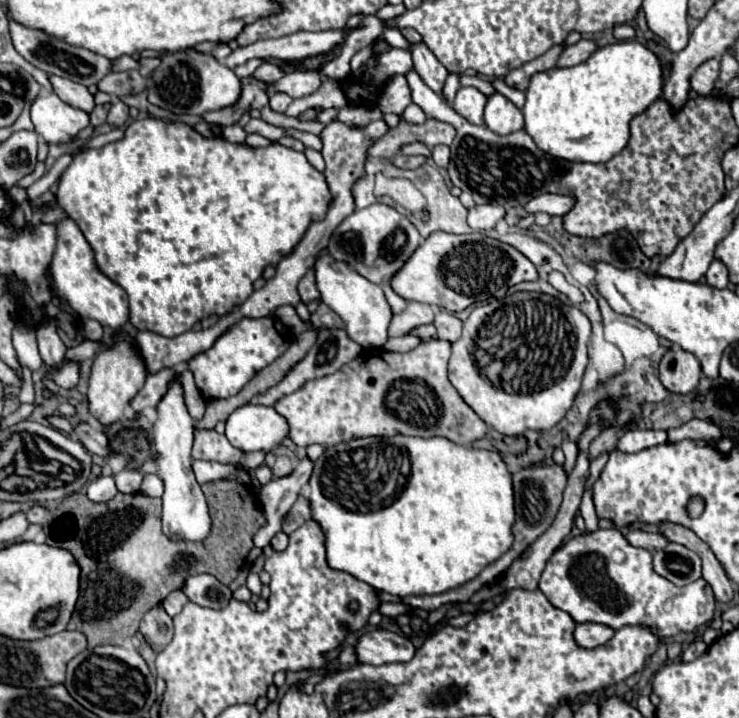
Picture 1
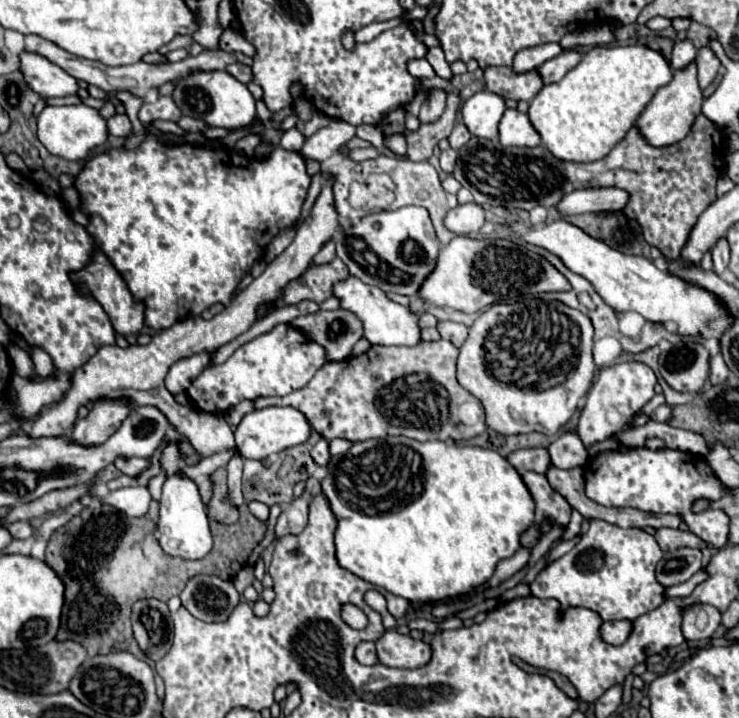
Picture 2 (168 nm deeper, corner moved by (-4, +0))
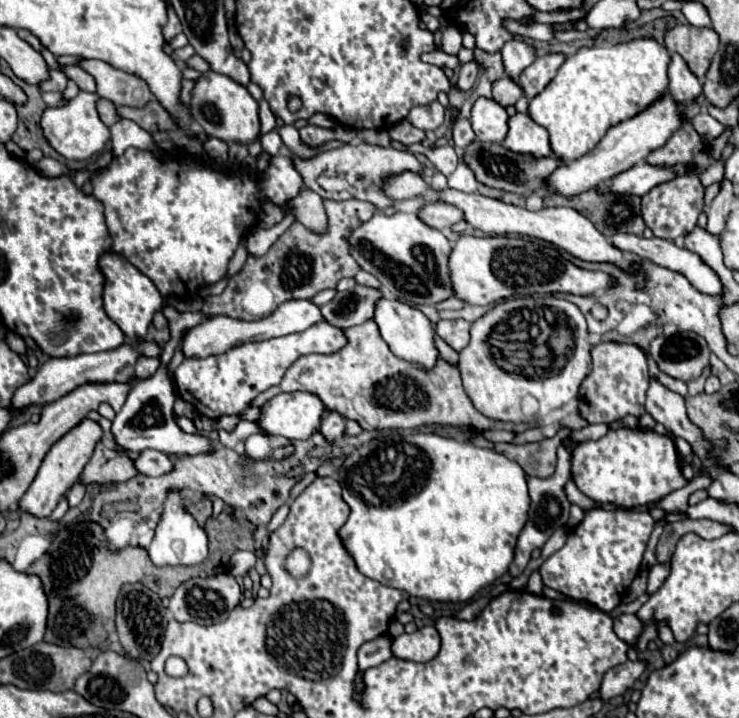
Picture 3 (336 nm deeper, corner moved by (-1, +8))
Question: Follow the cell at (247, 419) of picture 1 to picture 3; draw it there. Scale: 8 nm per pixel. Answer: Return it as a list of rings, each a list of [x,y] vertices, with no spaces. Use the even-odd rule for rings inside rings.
[[[310,392],[278,394],[262,406],[260,426],[270,436],[282,436],[288,440],[310,438],[322,424],[324,404]]]

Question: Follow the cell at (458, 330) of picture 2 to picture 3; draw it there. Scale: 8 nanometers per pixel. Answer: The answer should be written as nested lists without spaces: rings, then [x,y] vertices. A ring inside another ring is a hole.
[[[440,320],[436,324],[436,334],[456,352],[460,352],[462,348],[468,346],[468,342],[470,342],[468,330],[470,330],[470,324],[466,320]]]

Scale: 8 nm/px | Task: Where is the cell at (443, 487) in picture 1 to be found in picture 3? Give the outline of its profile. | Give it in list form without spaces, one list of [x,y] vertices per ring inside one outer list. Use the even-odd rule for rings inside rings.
[[[400,432],[384,438],[376,438],[368,444],[362,444],[360,454],[350,454],[346,456],[342,468],[340,468],[340,486],[342,486],[342,496],[346,504],[350,506],[350,518],[348,522],[340,528],[340,538],[344,540],[348,552],[352,554],[358,570],[384,584],[390,588],[398,588],[408,592],[410,596],[416,598],[426,598],[434,602],[468,602],[474,598],[482,588],[490,586],[494,580],[498,580],[510,566],[514,558],[514,548],[518,542],[518,534],[522,532],[526,518],[528,518],[528,508],[530,508],[530,496],[528,496],[528,486],[526,486],[526,472],[516,464],[514,460],[508,460],[504,454],[498,454],[490,448],[476,448],[468,442],[456,442],[452,438],[442,438],[436,434],[420,434],[420,432]]]

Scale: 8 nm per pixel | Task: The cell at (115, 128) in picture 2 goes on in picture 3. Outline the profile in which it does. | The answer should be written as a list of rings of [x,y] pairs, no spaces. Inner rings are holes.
[[[122,118],[114,126],[110,126],[112,132],[112,156],[118,158],[126,152],[126,148],[138,148],[138,150],[156,150],[156,142],[150,132],[142,130],[138,124],[132,124],[132,120]]]

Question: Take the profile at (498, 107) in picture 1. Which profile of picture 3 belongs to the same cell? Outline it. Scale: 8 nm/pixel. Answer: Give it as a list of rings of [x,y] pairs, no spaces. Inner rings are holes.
[[[516,114],[510,118],[510,130],[504,140],[504,146],[518,154],[530,154],[534,158],[552,156],[548,142],[548,132],[538,126],[528,114]]]

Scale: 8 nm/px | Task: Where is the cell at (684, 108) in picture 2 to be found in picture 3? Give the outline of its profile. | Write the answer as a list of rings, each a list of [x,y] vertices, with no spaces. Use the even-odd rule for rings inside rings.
[[[666,94],[656,104],[652,104],[652,108],[646,108],[644,112],[640,112],[640,116],[634,116],[630,120],[624,120],[624,122],[612,126],[592,152],[558,166],[548,178],[544,178],[544,188],[548,192],[560,194],[560,196],[576,196],[586,190],[592,190],[592,188],[608,182],[610,178],[618,176],[620,172],[644,162],[652,150],[666,144],[668,136],[672,136],[672,132],[676,128],[680,128],[680,124],[684,124],[684,122],[678,112],[678,104],[672,100],[670,94]]]

